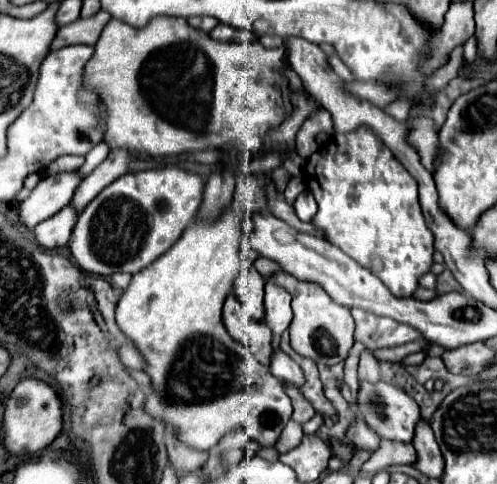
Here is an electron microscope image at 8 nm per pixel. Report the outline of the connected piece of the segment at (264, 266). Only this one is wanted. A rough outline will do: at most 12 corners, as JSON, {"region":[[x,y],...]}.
{"region":[[259,257],[253,265],[265,281],[281,271],[273,259]]}

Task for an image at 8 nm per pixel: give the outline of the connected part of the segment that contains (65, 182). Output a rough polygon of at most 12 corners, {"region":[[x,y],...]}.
{"region":[[79,171],[41,179],[19,203],[21,223],[33,229],[69,205]]}

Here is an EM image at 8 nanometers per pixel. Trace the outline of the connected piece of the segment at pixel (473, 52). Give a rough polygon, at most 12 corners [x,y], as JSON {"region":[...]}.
{"region":[[469,38],[463,47],[465,65],[477,59],[477,41]]}

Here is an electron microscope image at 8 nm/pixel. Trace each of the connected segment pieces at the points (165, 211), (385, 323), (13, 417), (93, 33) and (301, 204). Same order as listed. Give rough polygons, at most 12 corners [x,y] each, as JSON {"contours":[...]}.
{"contours":[[[165,165],[105,187],[69,247],[137,273],[185,231],[205,181]],[[351,309],[355,341],[367,349],[405,345],[421,337],[409,325]],[[23,379],[5,407],[13,455],[49,447],[63,403],[39,379]],[[99,11],[59,27],[51,49],[95,45],[111,15]],[[311,191],[297,197],[295,207],[301,221],[313,219],[317,213]]]}

